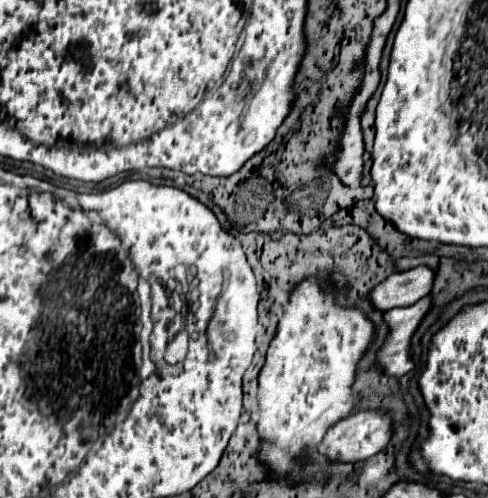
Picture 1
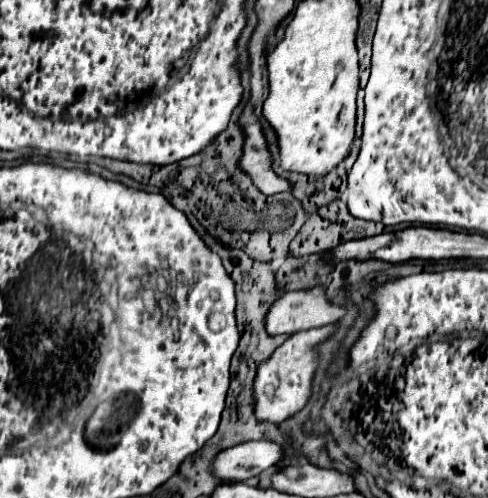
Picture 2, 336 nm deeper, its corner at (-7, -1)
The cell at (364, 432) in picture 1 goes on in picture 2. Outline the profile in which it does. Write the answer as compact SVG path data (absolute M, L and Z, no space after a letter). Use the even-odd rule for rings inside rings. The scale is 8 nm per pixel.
M242 442L218 452L214 462L210 464L210 472L220 480L244 482L252 476L258 476L262 470L272 468L280 460L282 448L274 442Z

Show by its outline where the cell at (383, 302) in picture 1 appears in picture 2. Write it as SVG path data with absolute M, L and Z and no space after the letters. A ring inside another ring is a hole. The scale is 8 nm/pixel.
M322 288L284 292L266 312L264 328L270 336L294 334L310 328L320 328L344 316L344 308L332 306Z

